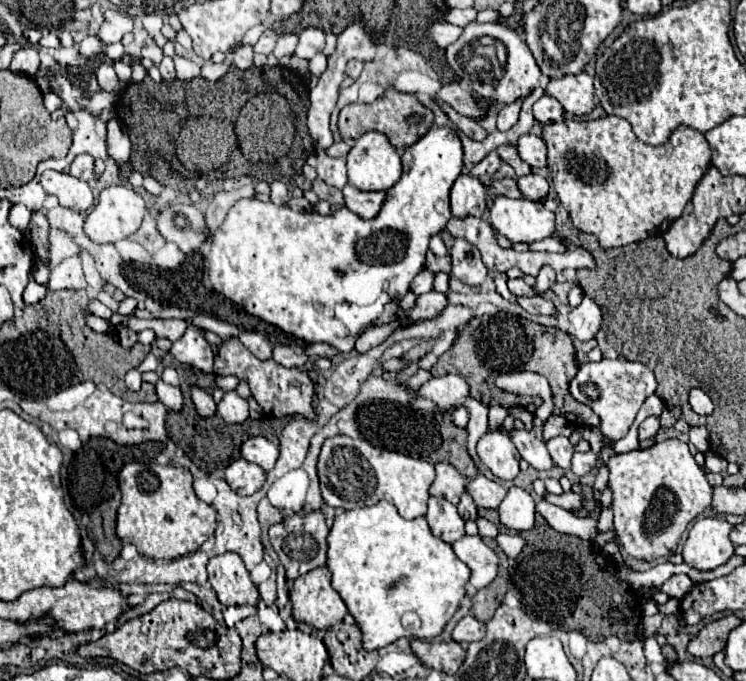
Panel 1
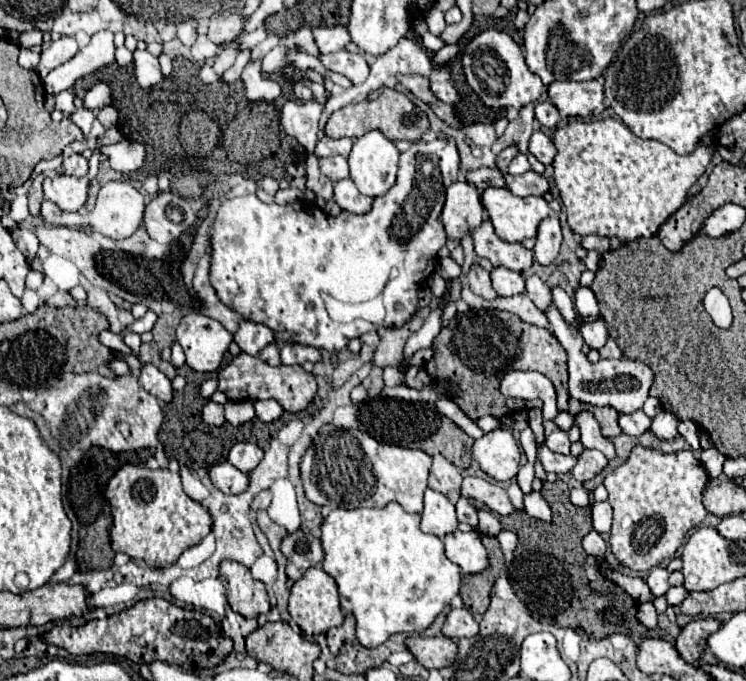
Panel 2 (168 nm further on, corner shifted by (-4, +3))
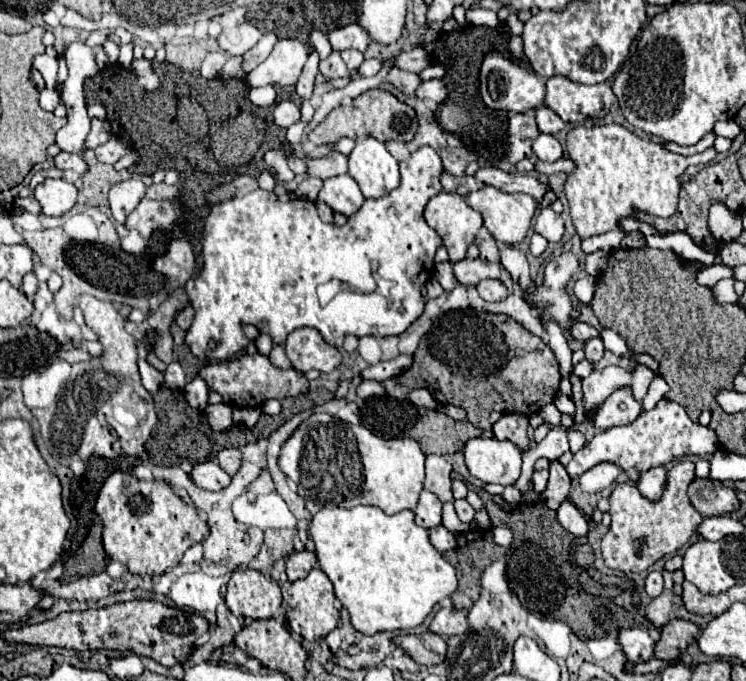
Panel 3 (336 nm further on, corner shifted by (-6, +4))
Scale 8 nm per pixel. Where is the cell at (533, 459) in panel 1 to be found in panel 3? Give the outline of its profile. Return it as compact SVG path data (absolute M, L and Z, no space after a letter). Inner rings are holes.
M660 400L654 410L642 412L632 424L608 428L604 434L594 436L584 448L580 448L574 454L574 458L566 466L566 472L570 474L570 478L578 478L582 472L600 462L614 462L630 476L630 480L636 482L642 470L668 464L686 454L708 456L716 450L718 450L718 440L712 428L692 422L680 404L670 400Z

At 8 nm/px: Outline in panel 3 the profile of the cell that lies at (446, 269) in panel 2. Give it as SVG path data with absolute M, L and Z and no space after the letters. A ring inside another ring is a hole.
M440 192L434 196L426 204L424 218L442 236L450 254L450 264L464 260L468 246L474 242L482 226L480 212L470 208L466 198L454 192Z

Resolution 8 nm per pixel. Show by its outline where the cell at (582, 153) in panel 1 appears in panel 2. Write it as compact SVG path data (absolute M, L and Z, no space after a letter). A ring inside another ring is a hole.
M602 119L602 121L572 121L560 129L556 129L556 135L554 135L554 145L558 149L558 155L554 157L554 179L556 179L556 187L560 189L560 199L566 207L566 217L568 217L568 225L570 229L580 235L580 237L586 237L586 235L616 235L620 237L622 241L632 241L632 239L638 239L638 237L652 237L656 235L656 231L660 229L660 225L686 201L688 197L688 189L696 183L696 179L706 171L708 163L710 163L710 157L712 157L712 151L714 147L706 147L706 145L696 145L696 151L690 153L690 155L678 155L674 153L670 147L666 147L664 143L660 141L648 141L648 139L640 139L638 135L634 135L620 119Z

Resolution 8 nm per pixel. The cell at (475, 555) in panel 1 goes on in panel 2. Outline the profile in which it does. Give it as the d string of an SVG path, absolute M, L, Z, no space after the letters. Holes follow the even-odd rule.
M454 531L446 535L442 541L446 557L452 563L456 563L462 569L462 573L480 573L488 565L486 549L476 531Z

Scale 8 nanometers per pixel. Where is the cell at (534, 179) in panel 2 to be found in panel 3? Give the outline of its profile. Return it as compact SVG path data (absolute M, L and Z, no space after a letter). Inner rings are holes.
M484 166L476 172L476 178L482 180L484 184L488 186L494 186L502 192L522 192L522 194L530 194L534 196L538 202L542 200L542 196L548 192L548 186L542 184L540 180L536 180L534 176L530 174L510 174L510 172L504 172L500 168L494 168L494 166Z

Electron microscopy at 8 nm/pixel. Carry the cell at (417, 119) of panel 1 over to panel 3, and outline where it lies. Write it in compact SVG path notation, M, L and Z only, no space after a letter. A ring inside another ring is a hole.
M368 90L364 92L358 100L352 102L352 106L338 106L334 108L326 120L316 126L310 132L310 140L314 144L332 144L342 136L348 138L366 138L366 136L374 136L380 142L388 142L388 140L402 140L402 142L410 142L418 132L418 118L414 108L410 108L408 104L400 102L392 92L388 90Z

